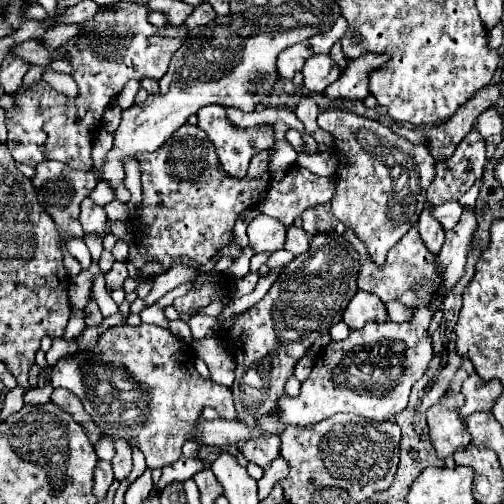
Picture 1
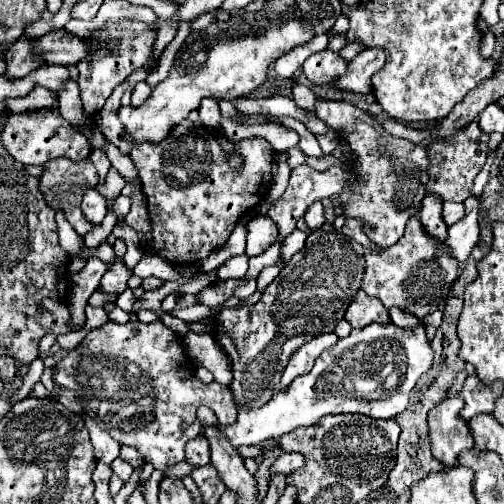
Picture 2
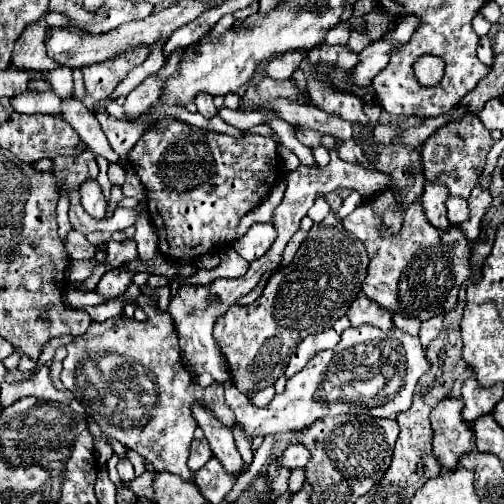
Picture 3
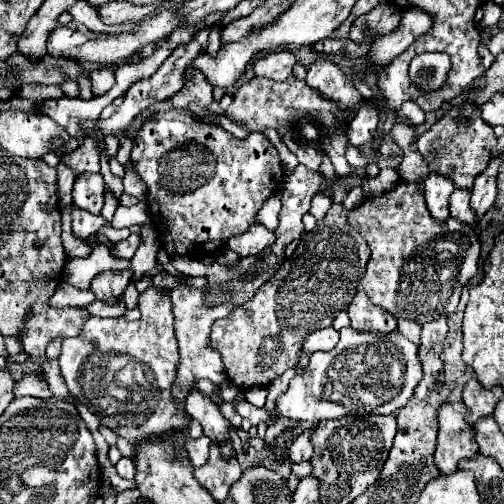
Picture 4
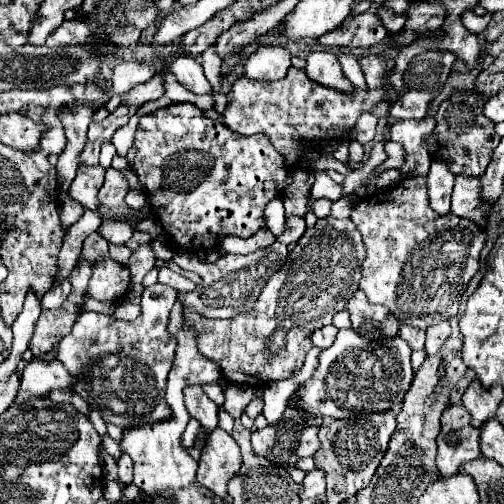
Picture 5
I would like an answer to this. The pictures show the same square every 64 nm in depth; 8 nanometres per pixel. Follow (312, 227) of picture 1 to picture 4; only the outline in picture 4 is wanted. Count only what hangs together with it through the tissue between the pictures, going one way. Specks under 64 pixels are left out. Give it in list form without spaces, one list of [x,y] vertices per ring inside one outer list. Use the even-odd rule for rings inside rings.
[[[316,194],[311,202],[309,213],[316,218],[322,220],[326,216],[332,205],[331,199],[324,194]]]

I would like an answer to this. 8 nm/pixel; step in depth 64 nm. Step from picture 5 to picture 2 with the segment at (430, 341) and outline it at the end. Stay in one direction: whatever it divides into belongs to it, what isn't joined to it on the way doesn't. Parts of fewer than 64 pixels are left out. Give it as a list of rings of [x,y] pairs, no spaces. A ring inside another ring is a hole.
[[[436,310],[432,316],[428,316],[428,320],[424,320],[424,326],[426,326],[426,332],[428,332],[428,340],[431,341],[436,334],[436,330],[440,328],[442,324],[443,313],[440,310]]]

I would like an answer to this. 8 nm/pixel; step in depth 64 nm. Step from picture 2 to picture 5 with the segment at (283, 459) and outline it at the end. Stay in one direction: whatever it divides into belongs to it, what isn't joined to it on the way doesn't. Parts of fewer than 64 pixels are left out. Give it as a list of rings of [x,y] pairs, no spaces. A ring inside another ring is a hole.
[[[310,426],[304,428],[302,436],[300,436],[300,448],[298,448],[298,456],[314,456],[316,450],[320,448],[320,440],[318,440],[318,426]]]

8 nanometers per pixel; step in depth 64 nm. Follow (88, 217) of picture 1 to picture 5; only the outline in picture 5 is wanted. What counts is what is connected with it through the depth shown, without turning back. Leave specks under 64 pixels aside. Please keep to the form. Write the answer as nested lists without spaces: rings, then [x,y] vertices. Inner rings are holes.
[[[80,164],[76,178],[72,180],[72,186],[70,186],[70,196],[76,202],[80,202],[84,208],[96,210],[98,206],[96,194],[102,188],[102,184],[104,184],[104,168],[100,164],[92,168],[88,168],[86,164]]]

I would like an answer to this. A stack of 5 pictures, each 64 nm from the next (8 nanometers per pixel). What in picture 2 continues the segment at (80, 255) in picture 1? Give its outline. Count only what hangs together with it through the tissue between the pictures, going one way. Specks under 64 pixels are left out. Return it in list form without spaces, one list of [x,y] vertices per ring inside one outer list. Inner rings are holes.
[[[56,212],[56,224],[58,224],[58,236],[60,236],[60,246],[68,252],[74,254],[80,248],[80,238],[74,232],[74,228],[68,224],[68,220],[64,218],[62,212]]]

